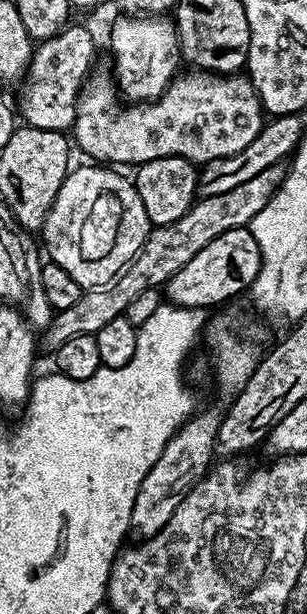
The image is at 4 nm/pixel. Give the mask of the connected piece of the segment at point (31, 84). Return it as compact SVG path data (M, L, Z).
M65 27L57 36L35 45L28 71L22 77L24 89L20 92L20 108L18 104L19 115L29 128L67 133L76 123L80 91L96 60L96 40L86 29L72 27Z

